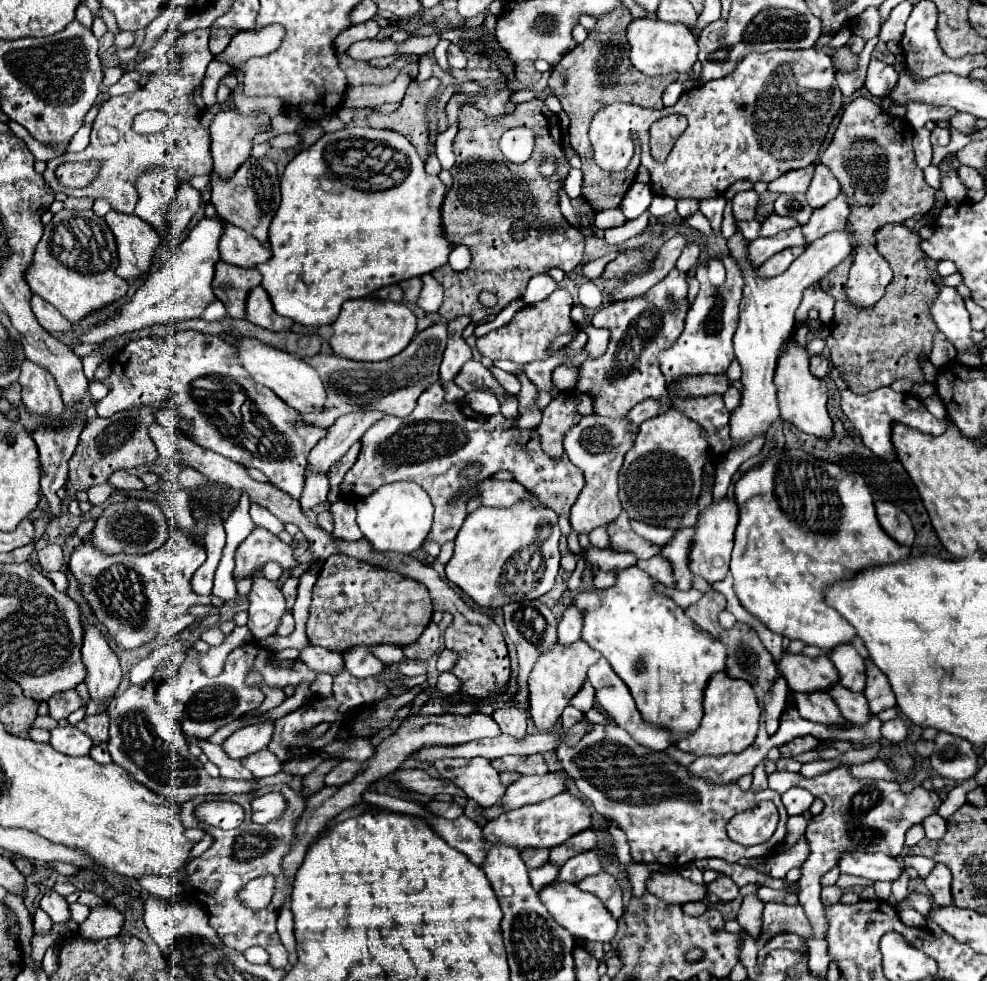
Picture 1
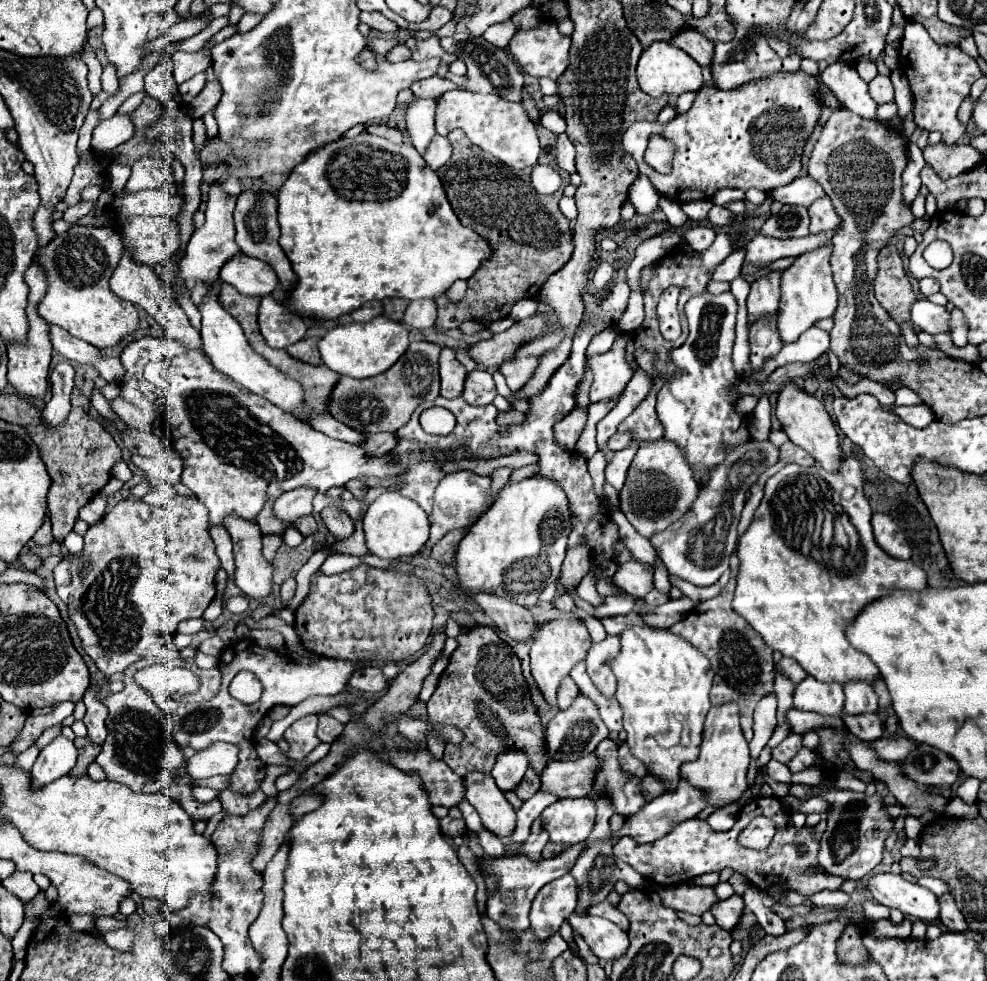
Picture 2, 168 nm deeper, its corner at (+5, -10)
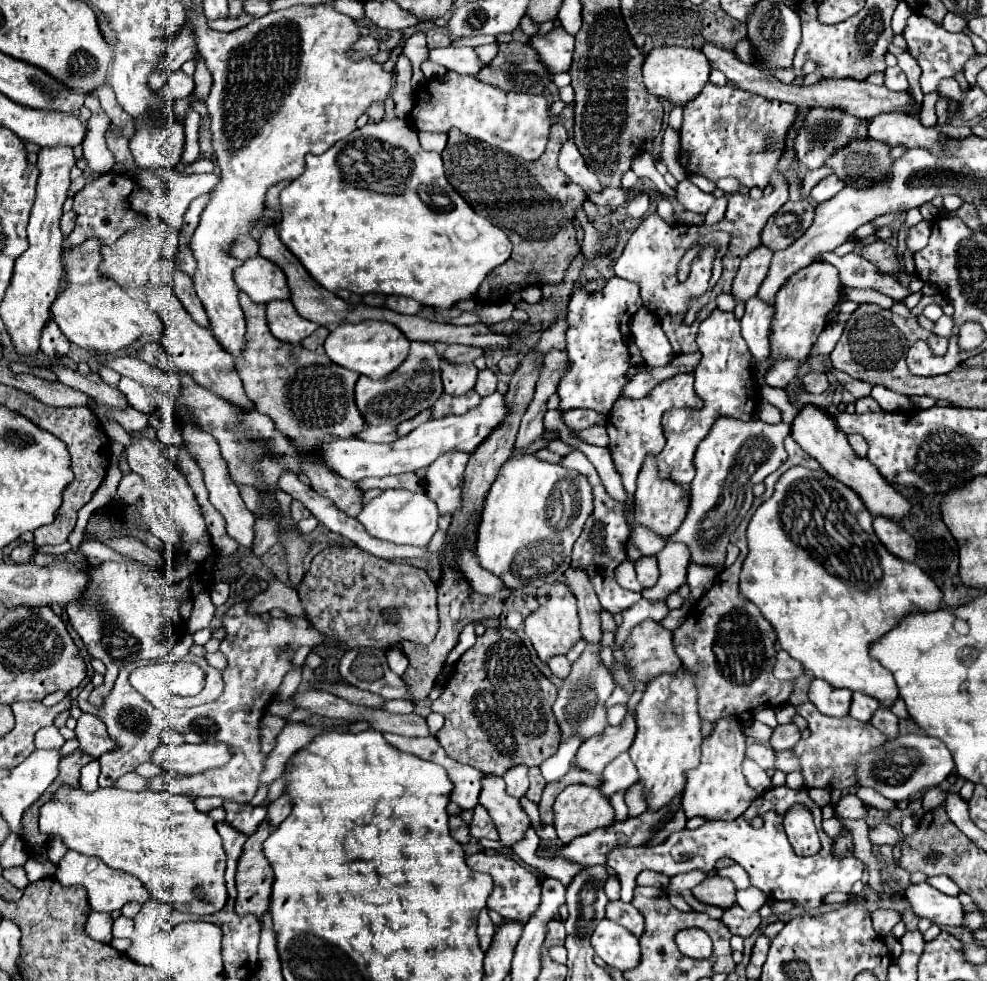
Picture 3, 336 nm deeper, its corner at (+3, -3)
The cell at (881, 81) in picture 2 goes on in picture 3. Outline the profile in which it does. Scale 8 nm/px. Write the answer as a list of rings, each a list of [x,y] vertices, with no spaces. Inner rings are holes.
[[[888,67],[886,69],[886,87],[892,91],[908,91],[908,79],[900,67]]]

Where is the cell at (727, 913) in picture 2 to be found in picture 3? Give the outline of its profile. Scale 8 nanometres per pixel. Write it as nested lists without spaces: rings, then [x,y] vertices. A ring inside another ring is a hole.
[[[734,905],[734,907],[730,907],[730,909],[724,911],[722,921],[726,923],[726,927],[730,929],[732,935],[750,937],[760,927],[762,919],[760,919],[758,913],[748,913],[740,905]]]

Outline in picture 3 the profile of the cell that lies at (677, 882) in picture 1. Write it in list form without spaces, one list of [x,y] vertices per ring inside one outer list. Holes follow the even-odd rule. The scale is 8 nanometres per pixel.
[[[718,875],[704,879],[700,885],[696,885],[692,889],[696,899],[700,899],[708,905],[722,907],[722,909],[730,909],[736,903],[736,891],[738,889],[730,879],[722,879]]]

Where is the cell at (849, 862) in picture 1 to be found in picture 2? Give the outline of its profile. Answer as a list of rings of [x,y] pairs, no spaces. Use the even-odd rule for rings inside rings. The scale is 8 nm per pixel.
[[[874,872],[868,880],[868,890],[876,902],[898,908],[904,916],[916,916],[922,922],[938,918],[938,898],[920,884],[906,882],[900,874]]]

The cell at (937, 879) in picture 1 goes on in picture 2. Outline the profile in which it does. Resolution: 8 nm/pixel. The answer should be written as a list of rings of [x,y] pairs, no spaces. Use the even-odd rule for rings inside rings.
[[[950,892],[942,894],[942,896],[938,898],[938,904],[940,904],[940,922],[942,922],[946,928],[950,928],[950,930],[954,930],[954,932],[966,930],[966,920],[964,920],[964,916],[960,914],[960,910],[956,908],[954,898],[952,898]]]

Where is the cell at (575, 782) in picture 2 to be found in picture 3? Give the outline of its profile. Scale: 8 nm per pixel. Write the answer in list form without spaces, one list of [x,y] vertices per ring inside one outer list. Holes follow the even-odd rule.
[[[630,711],[620,725],[614,727],[608,725],[600,735],[584,741],[576,753],[574,763],[598,775],[610,761],[614,761],[614,757],[630,749],[634,737],[636,737],[636,715],[634,711]]]

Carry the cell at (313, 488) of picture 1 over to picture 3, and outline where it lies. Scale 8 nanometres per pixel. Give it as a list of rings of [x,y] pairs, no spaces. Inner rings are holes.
[[[402,473],[396,477],[369,477],[358,483],[362,489],[408,489],[408,491],[424,491],[424,483],[416,473]]]

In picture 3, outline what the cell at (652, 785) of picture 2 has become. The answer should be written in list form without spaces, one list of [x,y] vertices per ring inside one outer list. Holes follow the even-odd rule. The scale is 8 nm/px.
[[[632,785],[626,793],[626,805],[628,805],[628,815],[634,817],[634,815],[640,815],[646,811],[646,801],[642,797],[642,785]]]

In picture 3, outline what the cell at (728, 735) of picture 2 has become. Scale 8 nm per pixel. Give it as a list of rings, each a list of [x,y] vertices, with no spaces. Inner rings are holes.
[[[720,719],[712,735],[702,743],[702,763],[692,769],[682,795],[682,811],[688,819],[704,817],[706,821],[734,821],[738,819],[758,797],[758,793],[746,783],[742,775],[742,761],[746,751],[746,735],[738,721]]]

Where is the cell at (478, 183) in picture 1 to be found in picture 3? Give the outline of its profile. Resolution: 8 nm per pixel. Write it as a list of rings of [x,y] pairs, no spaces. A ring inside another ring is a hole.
[[[552,125],[544,155],[536,161],[522,161],[484,141],[474,141],[458,133],[458,129],[450,129],[448,145],[442,151],[450,185],[466,197],[476,213],[498,225],[514,245],[510,259],[494,269],[478,289],[478,299],[484,303],[488,303],[488,291],[496,293],[496,297],[504,295],[512,283],[520,283],[532,273],[542,279],[542,285],[560,283],[568,265],[582,253],[572,221],[576,209],[586,201],[586,193],[558,169],[558,153],[566,139],[566,129]]]

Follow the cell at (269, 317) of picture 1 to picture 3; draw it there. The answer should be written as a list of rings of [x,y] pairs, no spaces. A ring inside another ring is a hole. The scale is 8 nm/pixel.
[[[274,301],[266,307],[266,321],[272,335],[286,343],[300,343],[318,329],[316,323],[302,319],[290,301]]]

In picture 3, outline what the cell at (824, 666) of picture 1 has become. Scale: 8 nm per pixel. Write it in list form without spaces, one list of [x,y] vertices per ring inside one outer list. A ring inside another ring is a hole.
[[[814,679],[808,693],[810,701],[816,705],[818,711],[830,717],[846,717],[852,703],[852,691],[836,689],[822,679]]]

